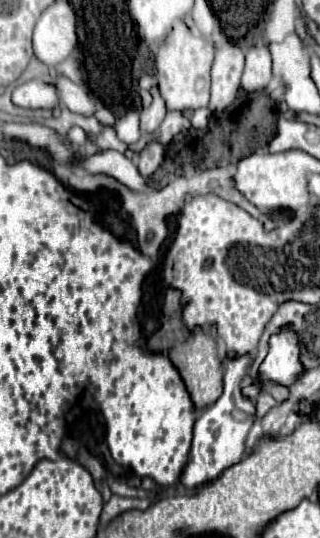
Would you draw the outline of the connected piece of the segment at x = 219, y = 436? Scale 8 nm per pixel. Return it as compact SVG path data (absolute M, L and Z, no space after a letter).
M240 356L240 358L234 358L234 360L226 362L222 396L212 406L208 406L200 414L196 414L188 462L186 462L186 466L184 466L182 474L180 474L180 484L188 492L192 492L196 486L200 486L204 482L216 480L224 468L240 462L240 458L246 452L248 432L250 432L250 428L254 424L254 418L256 418L254 402L244 398L242 392L240 392L248 364L250 364L248 356Z

